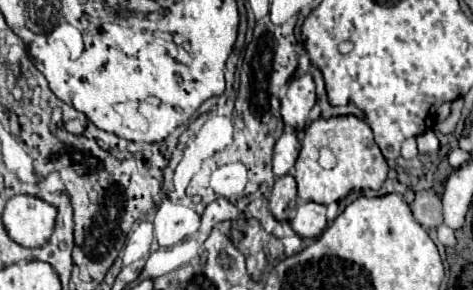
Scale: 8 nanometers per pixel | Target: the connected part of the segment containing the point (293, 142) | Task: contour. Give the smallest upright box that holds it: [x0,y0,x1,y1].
[273,127,299,177]

